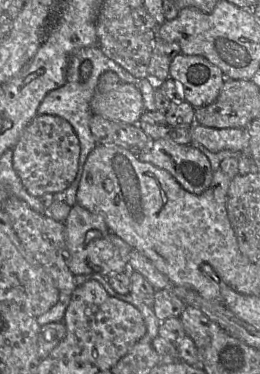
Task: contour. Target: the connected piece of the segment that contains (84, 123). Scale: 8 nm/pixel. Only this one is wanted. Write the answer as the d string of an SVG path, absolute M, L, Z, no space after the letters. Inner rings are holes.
M98 45L81 48L75 51L69 58L68 67L66 70L66 82L63 86L52 90L46 94L41 101L37 114L49 114L59 116L68 121L73 127L80 143L80 155L77 174L72 184L64 191L64 201L71 207L76 204L77 189L82 176L83 166L89 153L97 146L95 137L90 130L90 120L93 115L90 103L97 90L99 78L102 73L112 71L118 75L121 82L138 85L139 79L134 77L112 59L108 58ZM84 61L91 62L92 71L89 77L82 80L80 77L80 65Z

